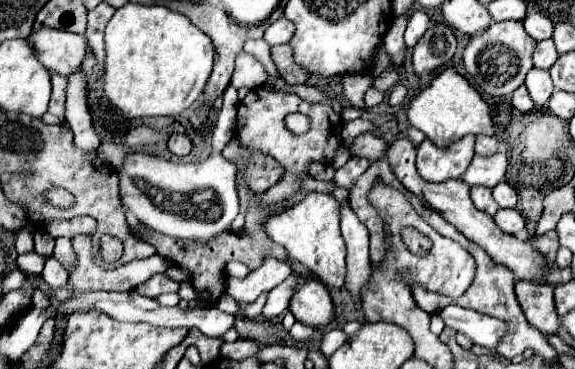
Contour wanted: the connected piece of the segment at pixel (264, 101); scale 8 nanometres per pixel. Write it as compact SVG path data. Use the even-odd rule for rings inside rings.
M256 87L252 89L240 103L238 103L238 119L236 119L236 137L240 145L248 145L250 149L258 149L262 153L268 153L286 169L286 175L280 183L276 183L272 189L268 189L266 195L260 199L260 207L278 203L298 191L298 181L296 177L304 167L308 167L310 161L331 162L336 147L340 147L340 131L342 125L340 117L334 112L328 103L308 103L300 99L294 93L284 93L284 91L274 91L270 87ZM288 113L304 113L310 117L310 131L302 135L294 135L288 131L284 125L284 119Z

